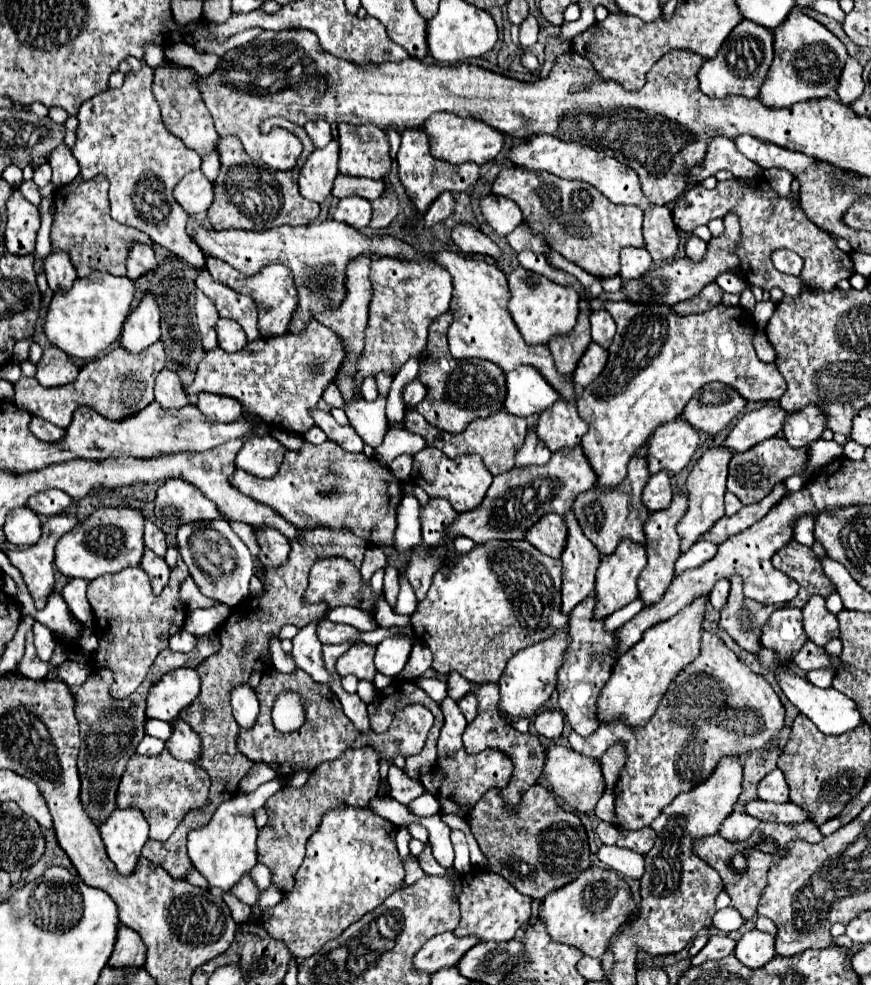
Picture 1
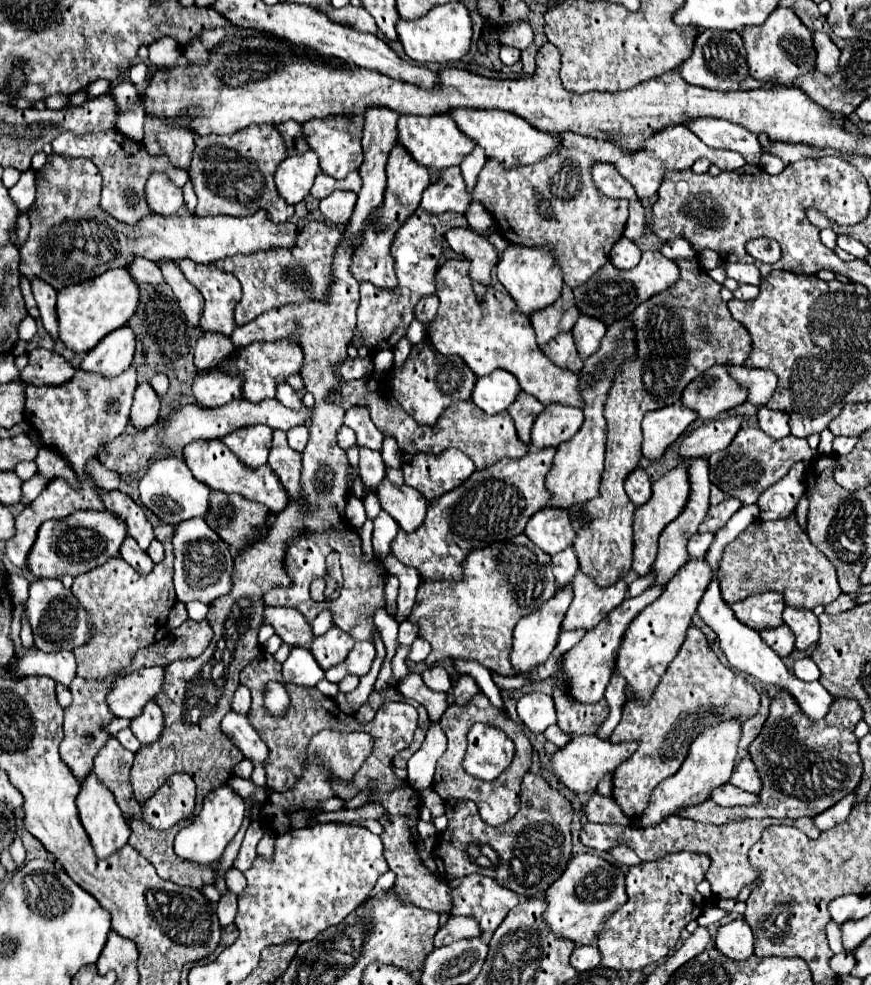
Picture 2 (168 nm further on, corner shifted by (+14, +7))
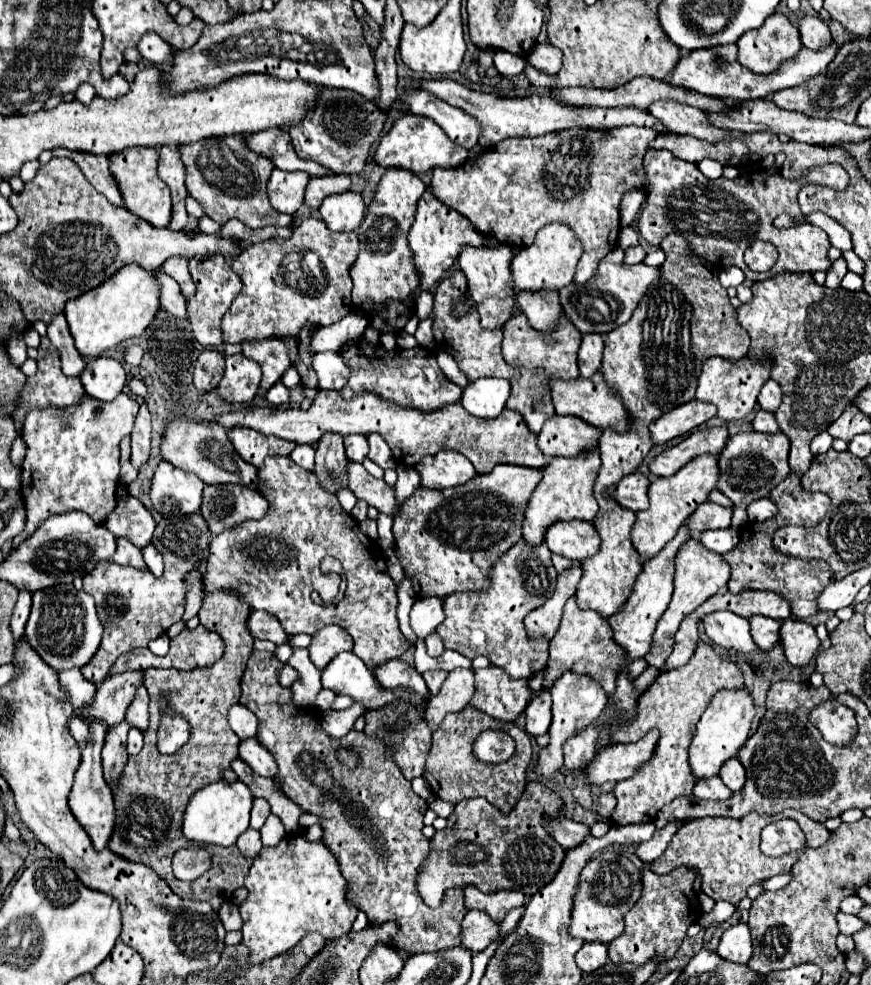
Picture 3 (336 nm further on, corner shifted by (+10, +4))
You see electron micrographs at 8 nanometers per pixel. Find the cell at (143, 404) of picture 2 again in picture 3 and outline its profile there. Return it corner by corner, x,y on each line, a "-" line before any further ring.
142,402
134,422
134,430
130,434
132,436
132,464
136,468
142,468
142,464
150,456
150,432
152,432
150,410
148,410
148,404

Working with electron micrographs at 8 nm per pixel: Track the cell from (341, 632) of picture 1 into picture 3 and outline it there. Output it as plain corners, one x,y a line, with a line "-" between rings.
252,610
248,618
248,630
252,636
270,640
274,644
288,644
290,638
288,632
282,632
282,624
278,624
278,620
274,620
274,616
270,616
268,612

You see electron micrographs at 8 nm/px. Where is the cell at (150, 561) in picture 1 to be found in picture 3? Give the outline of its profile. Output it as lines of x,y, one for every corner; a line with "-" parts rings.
118,538
118,548
116,548
116,554
110,558
110,562
146,570
146,562
142,560
142,550
130,544
130,540
122,540
122,538

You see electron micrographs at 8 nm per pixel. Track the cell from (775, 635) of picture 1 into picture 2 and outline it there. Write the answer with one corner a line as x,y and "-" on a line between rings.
766,591
766,593
756,593
752,597
746,597
744,601
738,601
730,605
734,615
744,623
750,625
752,629
768,629
774,625
782,625
782,611
786,603
784,597
776,591

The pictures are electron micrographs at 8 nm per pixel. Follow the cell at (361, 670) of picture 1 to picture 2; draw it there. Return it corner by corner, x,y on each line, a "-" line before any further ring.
332,627
324,635
312,641
310,653
314,655
316,663
322,669
328,669
330,665
336,665
338,661
344,661
350,647
354,647
354,639
348,633
344,633
342,629

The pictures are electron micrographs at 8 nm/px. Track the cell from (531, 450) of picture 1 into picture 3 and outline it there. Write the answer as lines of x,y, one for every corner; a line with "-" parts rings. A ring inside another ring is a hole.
522,312
514,314
504,328
504,342
502,342
502,356
508,364
514,364
522,370
522,376
516,380
510,380
512,384
512,396
506,404
506,408
516,410
522,414
526,426
530,432
538,434
542,430
542,424
554,416
554,406
548,386
548,378
568,380
568,378
578,378
578,362
576,362
576,352
580,348
582,334
570,324
566,316
558,322
558,328
552,334
540,334
536,332
526,316
-
542,399
545,406
542,406

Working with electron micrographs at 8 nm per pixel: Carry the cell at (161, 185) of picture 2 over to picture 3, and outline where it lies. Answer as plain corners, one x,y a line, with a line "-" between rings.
128,148
124,152
112,154
110,162
112,162
110,170
118,180
126,208
132,214
140,216
142,220
146,220
158,228
168,226
172,220
172,196
170,196
170,188
166,188
166,182
162,182
156,172
158,150
156,148

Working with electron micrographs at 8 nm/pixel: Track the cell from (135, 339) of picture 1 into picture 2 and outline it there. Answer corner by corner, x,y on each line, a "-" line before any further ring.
130,327
116,329
108,337
104,337
80,363
82,371
98,373
102,377
118,377
124,373
134,357
136,339

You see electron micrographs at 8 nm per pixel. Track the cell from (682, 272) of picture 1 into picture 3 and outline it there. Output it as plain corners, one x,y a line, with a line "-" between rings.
614,248
598,266
598,272
586,282
586,284
576,284
572,282
570,286
560,290
560,300
566,316
572,320
572,324
580,332
598,332
598,334
608,334
614,328
618,328
622,322
630,320
636,304
642,300
646,294
646,288
654,284
660,276
660,266
648,266
644,262
636,266
626,266
622,262
622,248

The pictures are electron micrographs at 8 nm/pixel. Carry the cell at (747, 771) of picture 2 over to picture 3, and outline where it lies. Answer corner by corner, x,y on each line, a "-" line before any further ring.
732,758
732,760
728,760
728,762
722,766
720,778
722,778
722,782
724,782
730,790
740,792
740,790
742,790
742,784
746,784
746,770
742,768
742,762
740,762
738,758

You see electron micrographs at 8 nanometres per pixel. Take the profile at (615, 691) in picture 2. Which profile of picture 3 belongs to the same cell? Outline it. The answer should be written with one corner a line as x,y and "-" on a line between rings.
572,596
564,606
564,616
562,616
560,628
558,628
556,636
550,640
550,660
546,666
548,666
548,678
544,682
544,688
550,688
564,670
576,670
580,674
588,674
594,680
598,680
604,686
606,696
612,698
616,692
618,672
622,668
626,668
630,672
630,676
636,678
646,668
646,662
644,662
644,658
626,660
626,652
622,652
622,648
618,648
618,644
614,642
614,630
610,628
608,620
594,610
578,608
576,596

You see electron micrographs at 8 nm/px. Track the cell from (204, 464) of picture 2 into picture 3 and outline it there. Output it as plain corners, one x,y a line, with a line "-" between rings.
176,418
166,426
160,452
162,452
164,460
174,464
176,468
182,468
184,472
200,476
200,480
208,486
238,484
238,486
246,486
246,488
256,488
256,492
260,492
260,488
258,488
258,468
246,464
238,456
232,442
228,440
228,432
220,426
216,426
216,424

